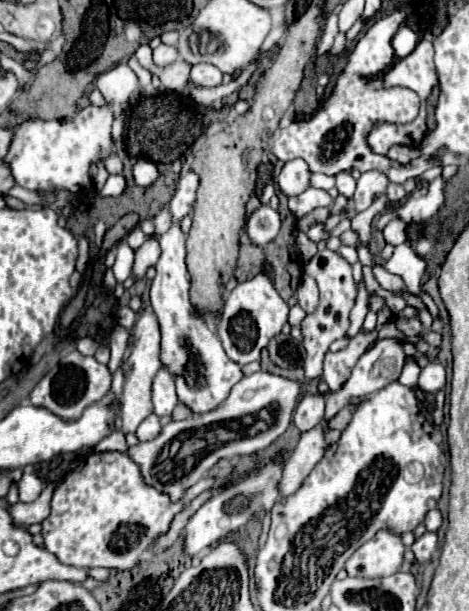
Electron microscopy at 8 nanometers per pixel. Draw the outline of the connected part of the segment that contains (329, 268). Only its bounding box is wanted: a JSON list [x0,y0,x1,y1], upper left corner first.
[300,248,358,380]

